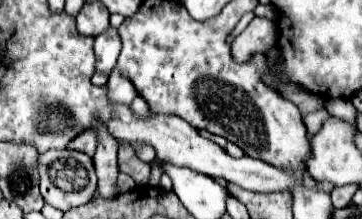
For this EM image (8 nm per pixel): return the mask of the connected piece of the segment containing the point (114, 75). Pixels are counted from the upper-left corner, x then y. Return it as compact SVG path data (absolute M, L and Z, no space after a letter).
M117 68L109 76L107 92L109 92L111 102L119 102L119 104L131 104L133 98L137 96L135 86L125 76L121 76L121 72Z

